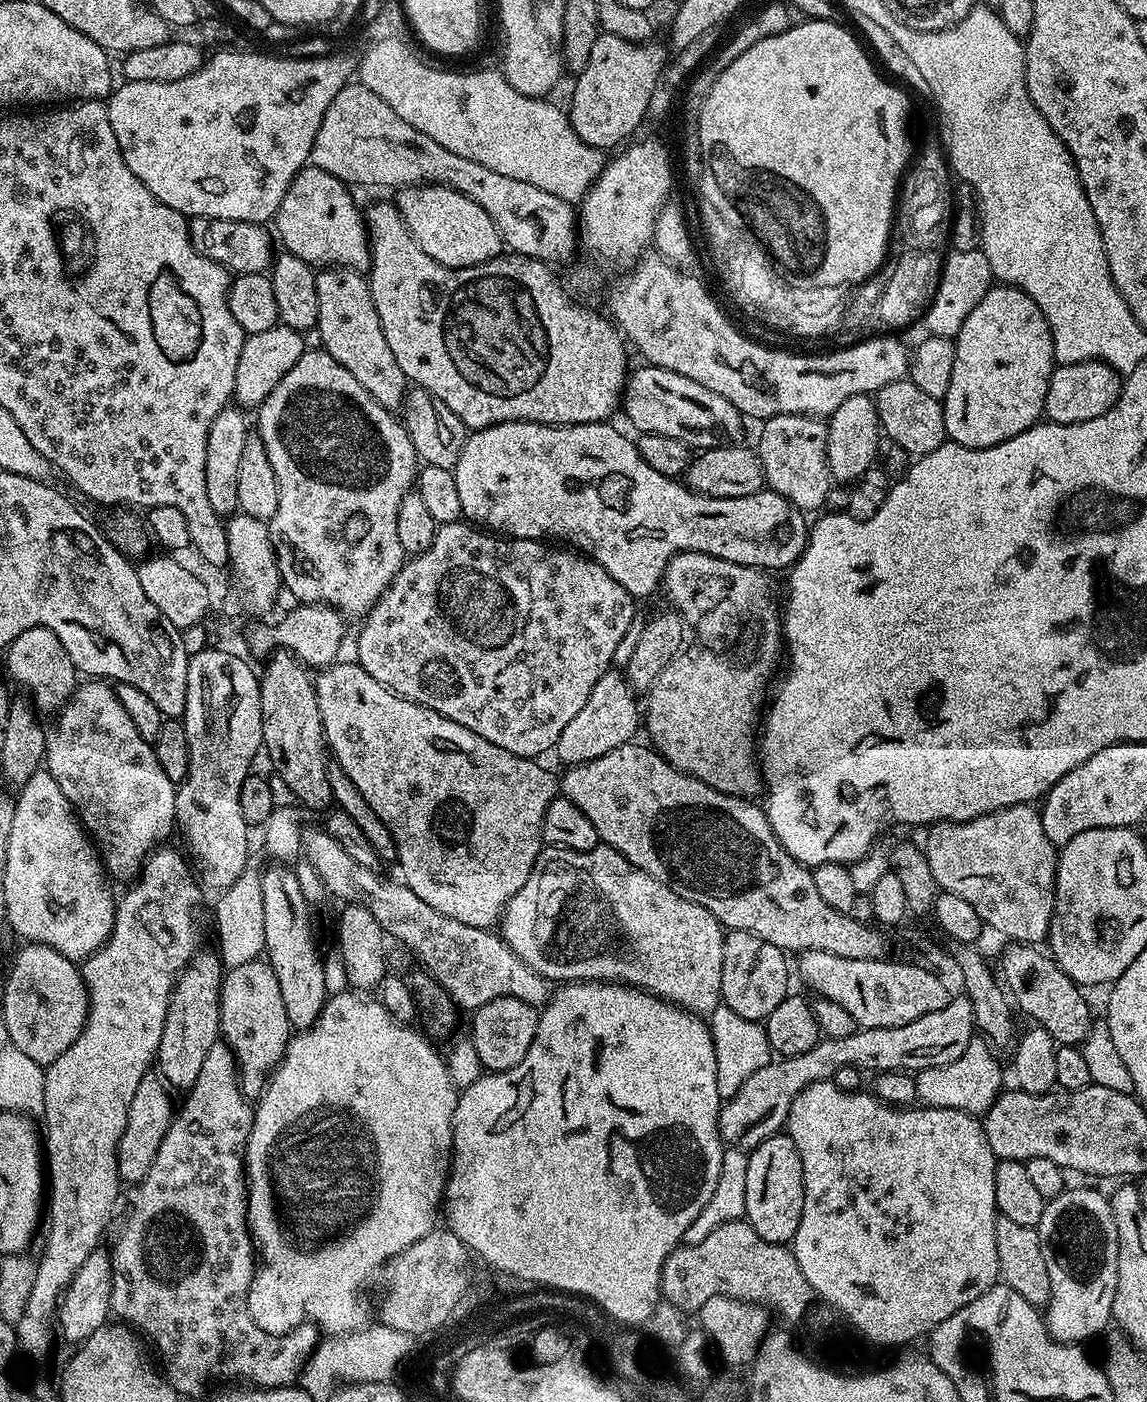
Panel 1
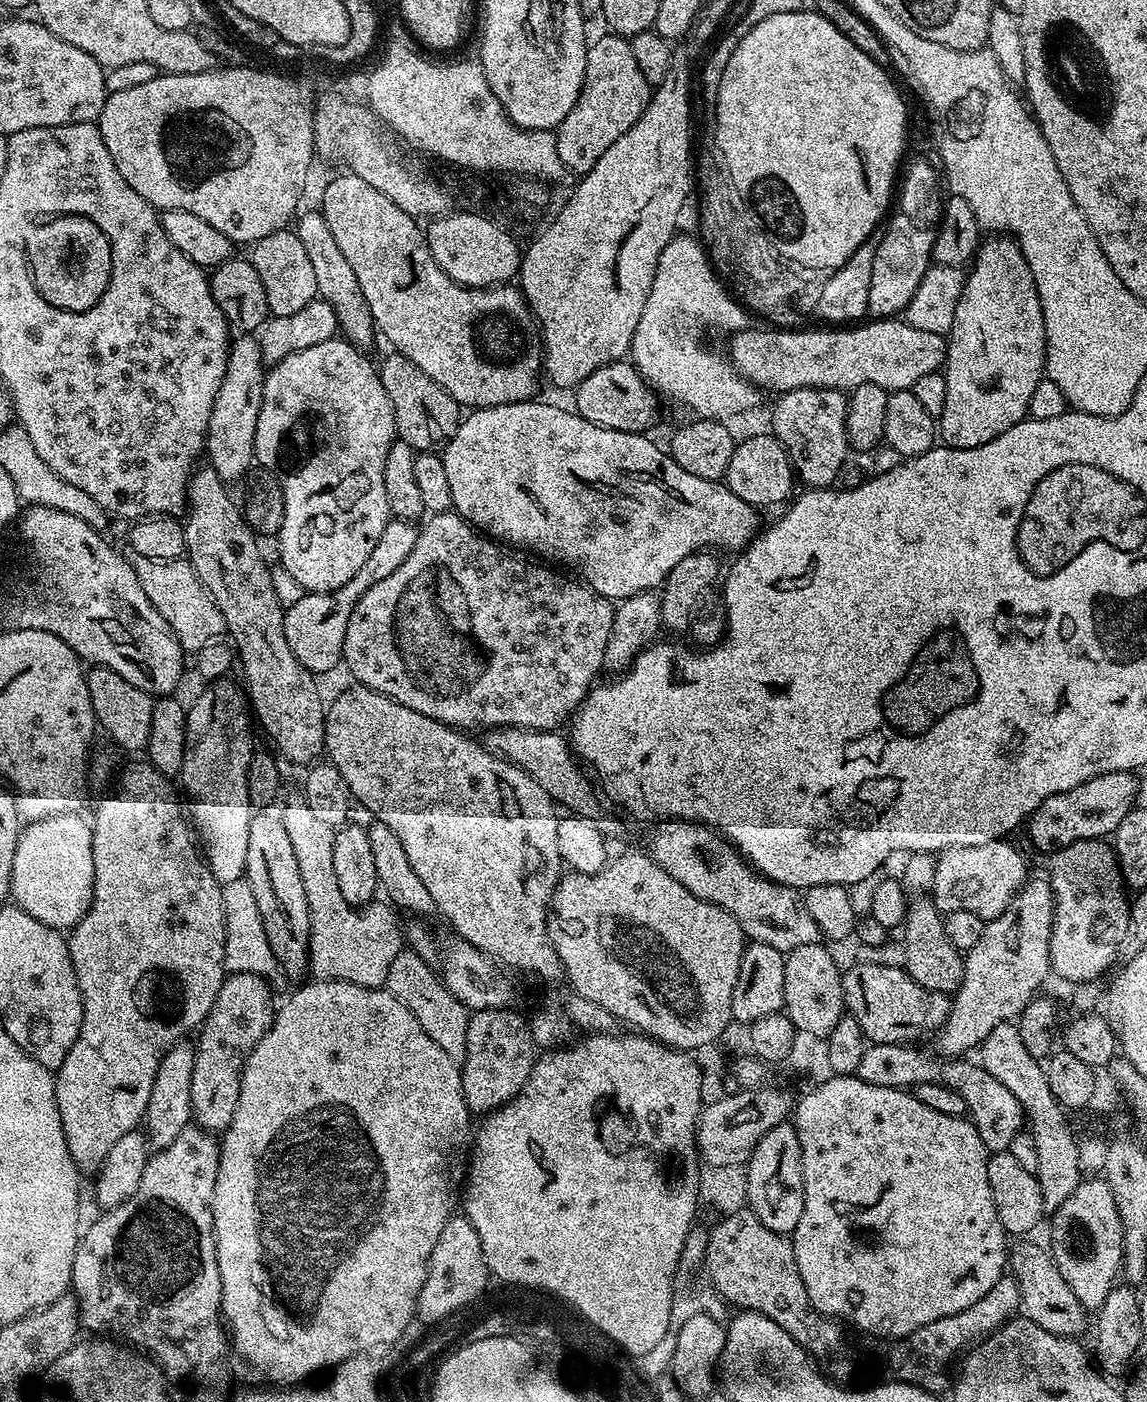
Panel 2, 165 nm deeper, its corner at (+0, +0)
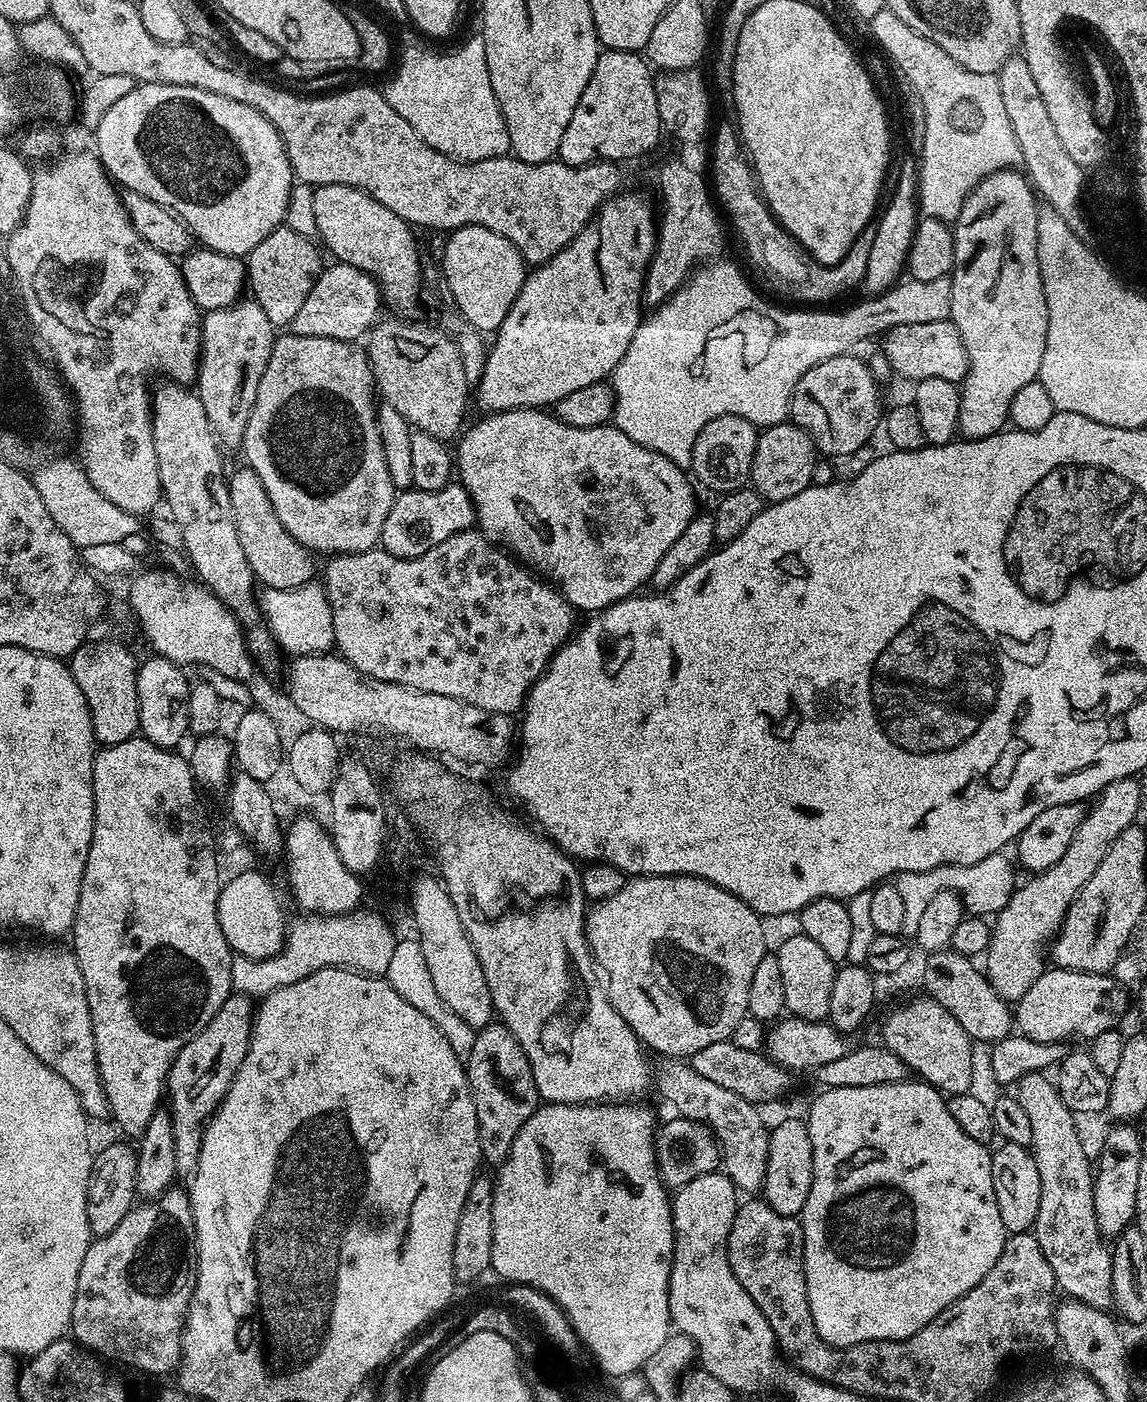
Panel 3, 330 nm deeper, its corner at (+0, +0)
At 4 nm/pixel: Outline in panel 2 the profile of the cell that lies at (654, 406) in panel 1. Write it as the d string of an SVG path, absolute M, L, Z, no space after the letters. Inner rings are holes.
M627 359L616 360L604 368L594 370L594 374L590 374L582 383L576 385L574 395L575 412L586 418L586 422L594 422L603 428L644 434L656 420L657 393L640 375L635 364Z

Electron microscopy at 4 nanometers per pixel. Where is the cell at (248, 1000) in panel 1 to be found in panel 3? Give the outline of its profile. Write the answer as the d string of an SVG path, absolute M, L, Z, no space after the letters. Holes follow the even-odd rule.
M228 996L226 1002L222 1002L218 1014L214 1014L214 1018L210 1018L210 1022L206 1022L206 1026L202 1026L202 1030L198 1030L190 1042L186 1042L186 1046L182 1046L174 1058L166 1081L166 1111L172 1120L176 1170L181 1177L191 1177L198 1166L204 1126L223 1102L238 1074L238 1066L242 1066L242 1058L246 1058L255 1018L256 1008L252 996Z

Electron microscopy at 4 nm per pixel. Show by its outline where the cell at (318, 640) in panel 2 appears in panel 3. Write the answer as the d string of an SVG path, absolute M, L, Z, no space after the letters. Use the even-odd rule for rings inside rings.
M459 482L433 492L404 490L392 501L390 514L386 514L379 547L398 558L409 560L426 554L426 550L434 550L438 542L446 542L446 538L454 534L469 531L475 524L476 508L472 504L472 496Z

